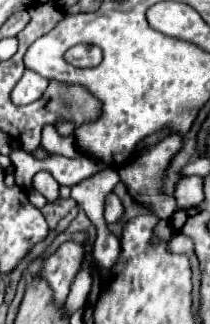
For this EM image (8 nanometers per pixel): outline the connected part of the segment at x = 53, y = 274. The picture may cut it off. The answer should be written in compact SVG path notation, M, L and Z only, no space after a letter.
M63 242L51 256L45 258L43 268L39 270L39 278L47 280L53 290L53 302L57 308L65 304L69 288L83 268L83 248L77 242Z

